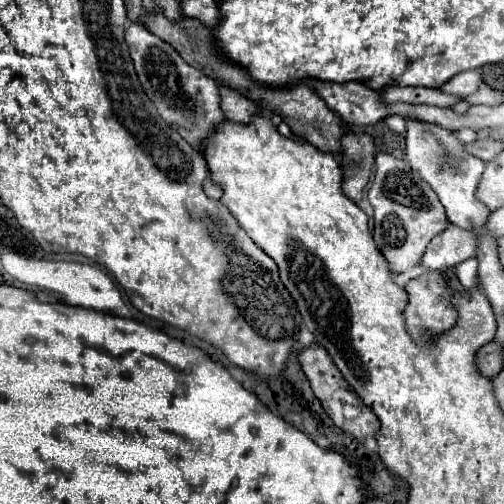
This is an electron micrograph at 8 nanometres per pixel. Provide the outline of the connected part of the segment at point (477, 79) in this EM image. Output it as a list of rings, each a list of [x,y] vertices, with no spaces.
[[[470,70],[470,72],[462,72],[462,74],[454,76],[450,82],[446,82],[446,86],[442,86],[442,90],[446,90],[448,94],[454,94],[458,98],[466,98],[466,96],[474,94],[482,82],[484,82],[482,72]]]

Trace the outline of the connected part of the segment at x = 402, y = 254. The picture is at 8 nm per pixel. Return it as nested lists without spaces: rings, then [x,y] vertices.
[[[388,152],[376,156],[376,174],[368,190],[368,200],[374,208],[374,242],[394,274],[418,266],[428,242],[442,232],[448,222],[432,188],[408,166],[406,160],[398,160]]]

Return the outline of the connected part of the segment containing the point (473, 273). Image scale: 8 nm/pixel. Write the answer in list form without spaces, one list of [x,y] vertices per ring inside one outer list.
[[[470,258],[466,262],[460,262],[456,266],[456,276],[460,280],[460,284],[466,288],[466,290],[472,290],[478,286],[478,260],[476,258]]]

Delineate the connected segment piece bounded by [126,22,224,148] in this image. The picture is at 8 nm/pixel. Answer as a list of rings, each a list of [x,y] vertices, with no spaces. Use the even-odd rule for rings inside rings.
[[[132,22],[126,28],[126,44],[130,48],[130,58],[134,62],[140,84],[146,96],[158,108],[160,116],[170,126],[184,130],[186,134],[182,134],[182,138],[200,148],[200,142],[210,134],[210,128],[224,120],[224,114],[220,110],[218,84],[212,78],[206,78],[206,74],[194,66],[182,62],[182,56],[168,42],[162,42],[158,36],[150,34],[142,22]]]

